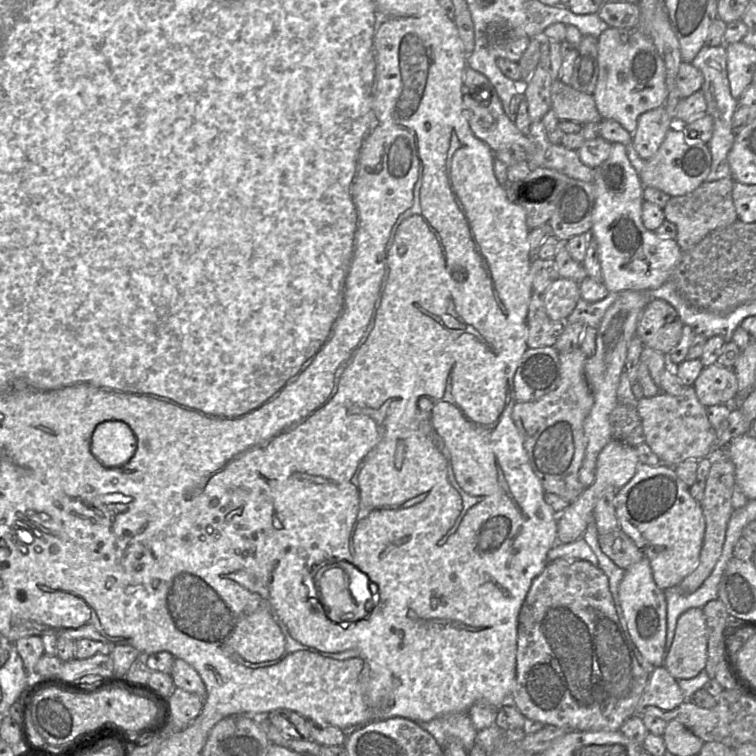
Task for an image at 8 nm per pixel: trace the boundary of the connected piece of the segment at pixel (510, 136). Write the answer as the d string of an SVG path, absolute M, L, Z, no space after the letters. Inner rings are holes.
M491 84L479 90L464 89L463 108L473 134L493 153L512 144L518 144L527 154L534 151L533 141L522 134L505 114L497 91Z

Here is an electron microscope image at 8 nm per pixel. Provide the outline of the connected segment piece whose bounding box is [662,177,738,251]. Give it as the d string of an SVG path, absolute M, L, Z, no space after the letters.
M732 177L703 182L691 193L668 200L662 210L665 220L677 227L676 242L682 251L690 250L710 232L727 227L738 219L732 197L734 182Z

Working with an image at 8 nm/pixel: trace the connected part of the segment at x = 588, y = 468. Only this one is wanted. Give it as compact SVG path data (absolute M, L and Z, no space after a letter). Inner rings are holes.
M625 290L619 292L617 299L607 309L597 328L595 353L586 359L585 377L592 391L594 403L583 423L586 452L579 471L579 480L585 489L595 481L596 462L599 453L613 440L610 414L618 404L617 388L620 376L625 369L629 343L636 336L639 317L649 301L651 300L648 300L644 291Z

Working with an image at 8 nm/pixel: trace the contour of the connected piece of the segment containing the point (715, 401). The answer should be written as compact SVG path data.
M716 363L704 367L692 387L704 407L733 403L738 394L734 370Z

